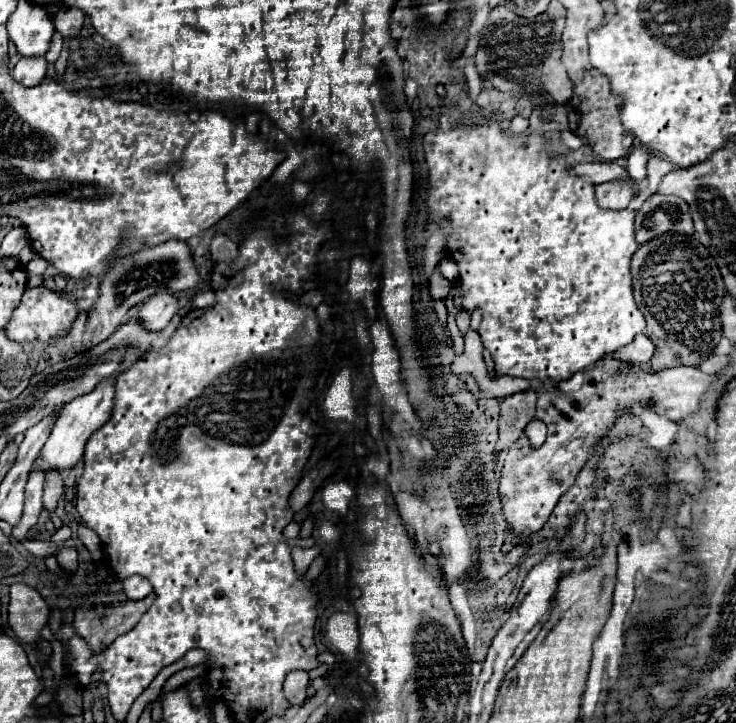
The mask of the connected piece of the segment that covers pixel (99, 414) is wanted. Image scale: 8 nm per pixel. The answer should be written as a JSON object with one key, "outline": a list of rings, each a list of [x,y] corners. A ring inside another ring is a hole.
{"outline":[[[103,379],[91,393],[81,395],[69,403],[65,403],[61,407],[61,413],[57,417],[57,423],[43,447],[43,457],[41,461],[45,461],[47,465],[57,465],[59,473],[69,471],[81,457],[85,451],[85,443],[87,439],[101,429],[103,423],[107,423],[107,419],[113,413],[113,397],[115,397],[115,379]]]}

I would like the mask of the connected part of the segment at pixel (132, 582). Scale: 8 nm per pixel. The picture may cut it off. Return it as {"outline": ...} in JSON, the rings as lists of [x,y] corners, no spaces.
{"outline":[[[131,575],[129,579],[125,579],[123,581],[123,589],[125,589],[129,599],[145,599],[147,595],[153,593],[151,583],[141,575]]]}

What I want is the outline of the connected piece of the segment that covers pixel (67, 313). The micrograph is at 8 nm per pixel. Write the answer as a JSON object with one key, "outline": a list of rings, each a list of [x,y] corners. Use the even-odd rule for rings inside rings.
{"outline":[[[33,287],[23,293],[21,305],[13,311],[9,325],[5,327],[7,337],[17,343],[35,343],[35,341],[53,341],[65,337],[69,327],[77,317],[77,299],[67,293],[55,293],[45,287]]]}

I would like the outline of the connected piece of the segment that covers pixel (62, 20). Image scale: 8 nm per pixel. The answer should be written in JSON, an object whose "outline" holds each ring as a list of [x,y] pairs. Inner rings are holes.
{"outline":[[[61,7],[59,13],[55,15],[55,29],[63,35],[63,37],[75,37],[79,35],[79,29],[83,25],[83,11],[81,9],[73,9],[73,7]]]}

